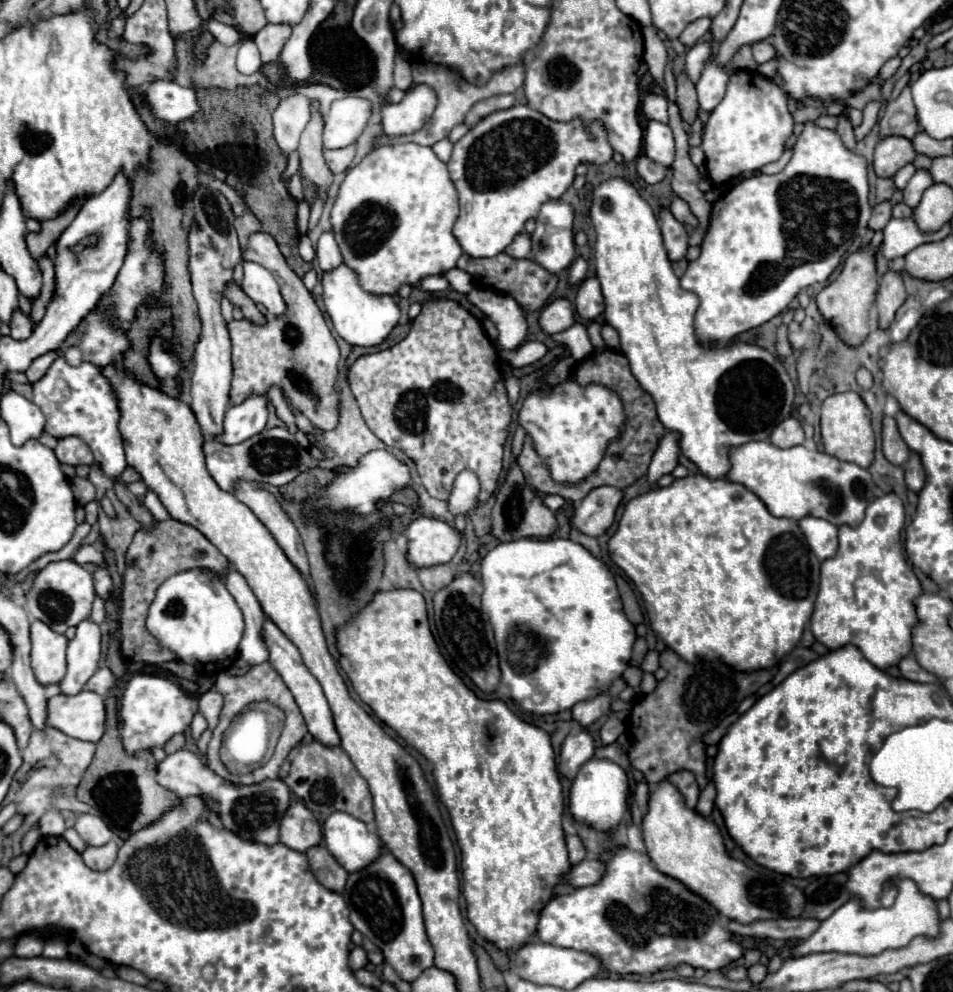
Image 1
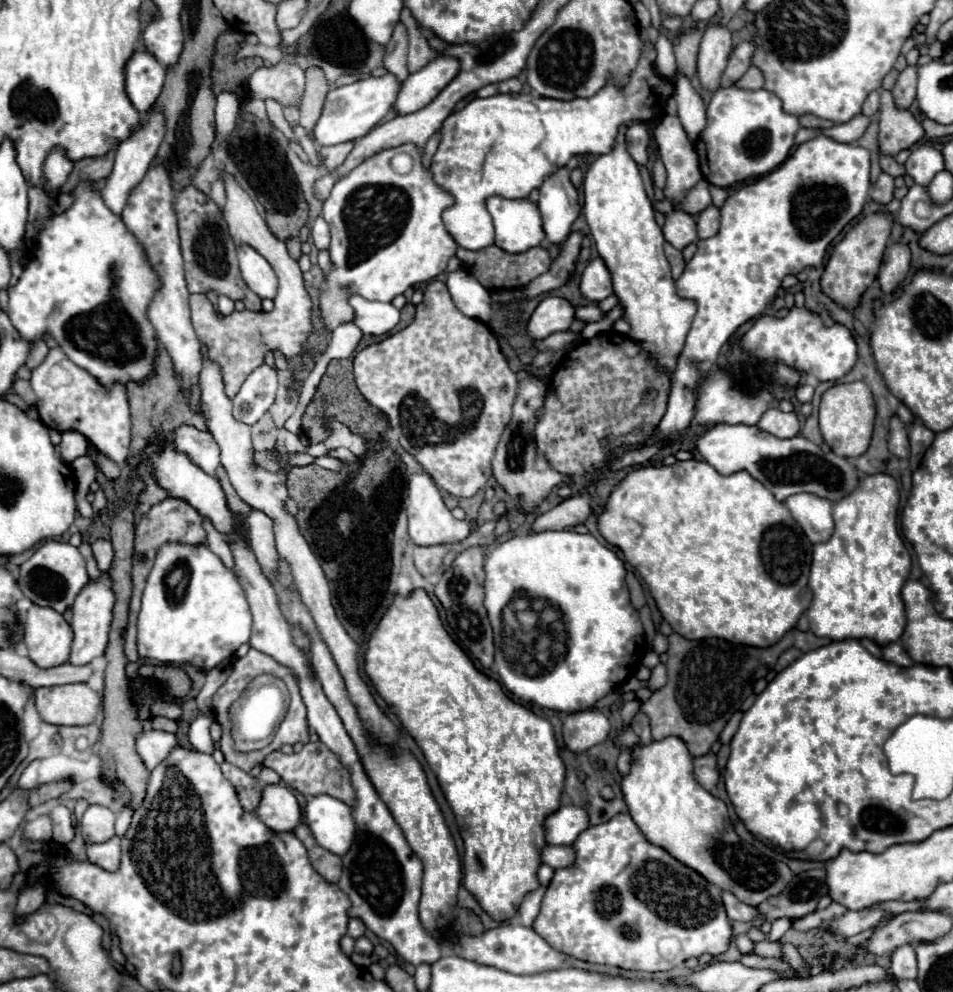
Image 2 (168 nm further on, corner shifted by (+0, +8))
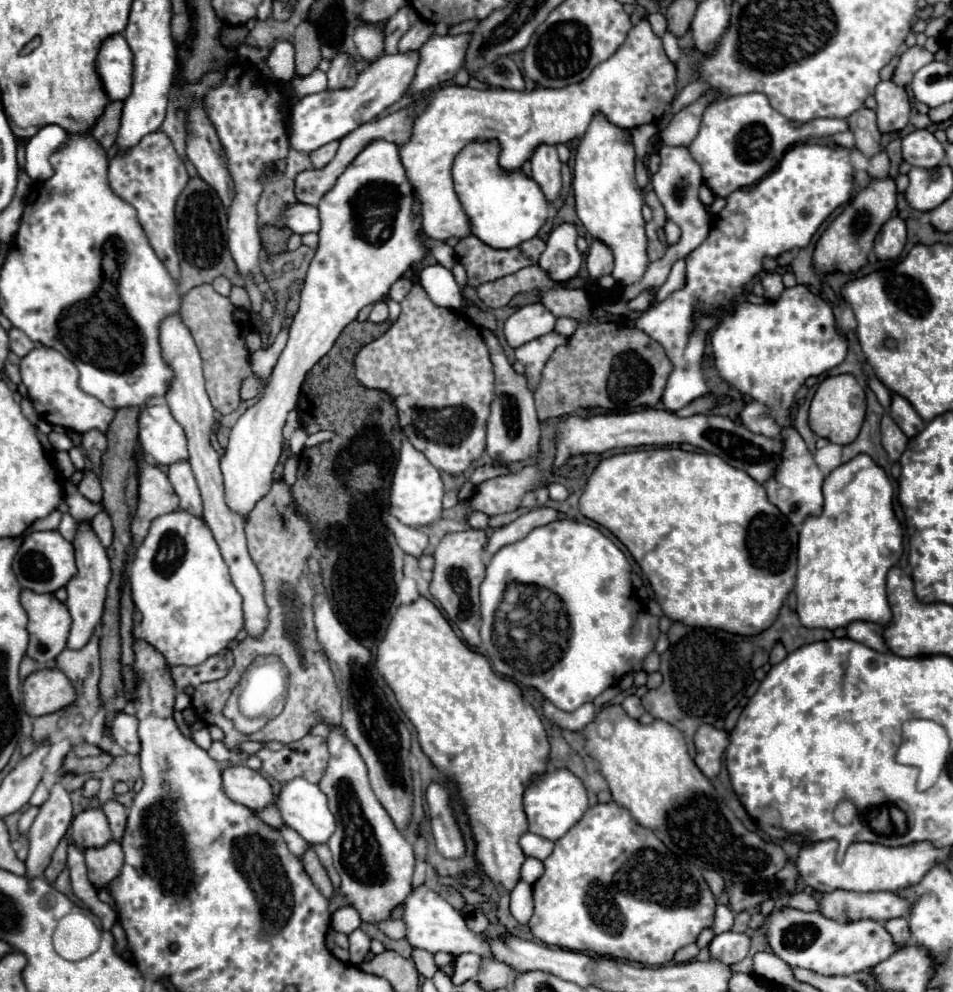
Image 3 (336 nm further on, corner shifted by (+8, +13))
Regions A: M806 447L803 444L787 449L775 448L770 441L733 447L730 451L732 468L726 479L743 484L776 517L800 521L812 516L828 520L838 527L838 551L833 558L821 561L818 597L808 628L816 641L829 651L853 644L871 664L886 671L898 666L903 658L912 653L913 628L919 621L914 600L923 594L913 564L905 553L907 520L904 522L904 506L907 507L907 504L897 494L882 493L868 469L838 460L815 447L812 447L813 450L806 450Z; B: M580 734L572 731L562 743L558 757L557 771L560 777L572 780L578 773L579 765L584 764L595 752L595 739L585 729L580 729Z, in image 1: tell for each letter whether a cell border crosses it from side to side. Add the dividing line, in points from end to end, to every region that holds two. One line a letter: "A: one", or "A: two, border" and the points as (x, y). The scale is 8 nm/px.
A: two, border (883, 494), (877, 497), (865, 509), (860, 523), (853, 527), (841, 526), (838, 528)
B: one

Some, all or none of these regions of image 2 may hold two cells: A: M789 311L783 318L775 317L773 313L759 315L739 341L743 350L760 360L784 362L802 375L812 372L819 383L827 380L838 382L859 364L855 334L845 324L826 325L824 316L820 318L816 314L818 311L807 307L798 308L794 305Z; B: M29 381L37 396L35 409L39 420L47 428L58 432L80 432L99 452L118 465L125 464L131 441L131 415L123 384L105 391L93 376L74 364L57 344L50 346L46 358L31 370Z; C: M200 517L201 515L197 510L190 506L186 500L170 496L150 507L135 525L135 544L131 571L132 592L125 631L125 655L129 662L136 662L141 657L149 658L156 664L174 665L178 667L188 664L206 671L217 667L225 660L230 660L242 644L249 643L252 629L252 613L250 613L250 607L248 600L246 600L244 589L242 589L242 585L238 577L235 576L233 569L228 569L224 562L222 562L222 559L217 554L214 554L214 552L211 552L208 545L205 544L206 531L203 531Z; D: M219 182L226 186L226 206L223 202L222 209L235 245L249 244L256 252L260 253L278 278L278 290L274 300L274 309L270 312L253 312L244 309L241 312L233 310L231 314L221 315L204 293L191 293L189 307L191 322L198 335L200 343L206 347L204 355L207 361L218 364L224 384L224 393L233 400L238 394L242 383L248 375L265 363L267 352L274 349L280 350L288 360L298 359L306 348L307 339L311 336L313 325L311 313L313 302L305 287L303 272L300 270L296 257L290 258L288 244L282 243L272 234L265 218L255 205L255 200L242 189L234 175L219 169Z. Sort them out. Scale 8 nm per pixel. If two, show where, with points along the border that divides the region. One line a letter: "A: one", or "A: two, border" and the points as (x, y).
A: one
B: one
C: two, border (204, 544), (166, 541), (157, 550), (142, 589), (136, 619), (136, 650), (139, 657)
D: one

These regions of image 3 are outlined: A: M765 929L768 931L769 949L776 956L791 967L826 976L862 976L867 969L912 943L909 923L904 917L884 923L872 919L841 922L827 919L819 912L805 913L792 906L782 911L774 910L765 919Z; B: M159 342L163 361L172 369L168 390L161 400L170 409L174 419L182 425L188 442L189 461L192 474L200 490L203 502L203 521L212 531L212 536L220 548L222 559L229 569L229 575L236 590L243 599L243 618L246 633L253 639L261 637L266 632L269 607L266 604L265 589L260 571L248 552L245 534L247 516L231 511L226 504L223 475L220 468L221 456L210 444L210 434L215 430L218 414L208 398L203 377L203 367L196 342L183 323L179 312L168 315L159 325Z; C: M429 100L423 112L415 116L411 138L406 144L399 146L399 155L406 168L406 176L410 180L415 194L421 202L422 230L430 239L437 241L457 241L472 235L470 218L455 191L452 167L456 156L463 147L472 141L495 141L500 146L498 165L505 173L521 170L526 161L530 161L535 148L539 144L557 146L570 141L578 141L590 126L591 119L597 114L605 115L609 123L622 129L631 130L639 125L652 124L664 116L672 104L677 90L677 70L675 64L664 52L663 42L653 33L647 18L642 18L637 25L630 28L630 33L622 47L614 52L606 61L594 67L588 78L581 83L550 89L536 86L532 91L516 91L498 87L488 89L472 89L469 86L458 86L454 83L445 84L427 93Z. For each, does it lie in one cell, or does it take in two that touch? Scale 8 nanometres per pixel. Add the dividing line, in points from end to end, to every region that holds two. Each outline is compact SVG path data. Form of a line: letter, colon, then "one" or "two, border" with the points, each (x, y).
A: two, border (884, 923), (884, 928), (899, 948)
B: one
C: one

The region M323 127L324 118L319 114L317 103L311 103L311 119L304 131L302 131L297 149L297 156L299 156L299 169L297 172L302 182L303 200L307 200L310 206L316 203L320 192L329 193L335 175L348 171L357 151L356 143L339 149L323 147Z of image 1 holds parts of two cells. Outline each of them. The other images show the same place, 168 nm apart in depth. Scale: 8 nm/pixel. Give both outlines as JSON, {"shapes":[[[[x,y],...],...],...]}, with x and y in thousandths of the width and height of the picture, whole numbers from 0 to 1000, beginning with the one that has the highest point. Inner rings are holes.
{"shapes":[[[[326,104],[326,120],[317,132],[312,157],[314,170],[312,171],[317,183],[319,201],[325,208],[334,202],[336,194],[345,195],[349,188],[349,174],[342,166],[339,156],[339,128],[340,119],[335,115],[333,104]]],[[[369,144],[361,149],[342,149],[339,151],[342,166],[350,177],[365,172],[369,166],[370,159],[373,159],[374,152],[374,144]]]]}

